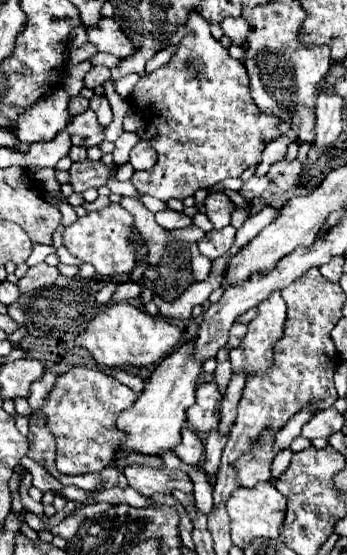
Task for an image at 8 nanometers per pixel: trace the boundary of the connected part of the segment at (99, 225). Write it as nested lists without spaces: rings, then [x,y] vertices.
[[[109,204],[107,208],[89,212],[83,218],[77,218],[77,222],[73,222],[71,226],[67,226],[63,242],[73,256],[93,264],[99,276],[113,278],[129,274],[135,268],[137,248],[133,244],[133,236],[135,236],[133,216],[127,210],[123,210],[121,204]]]

